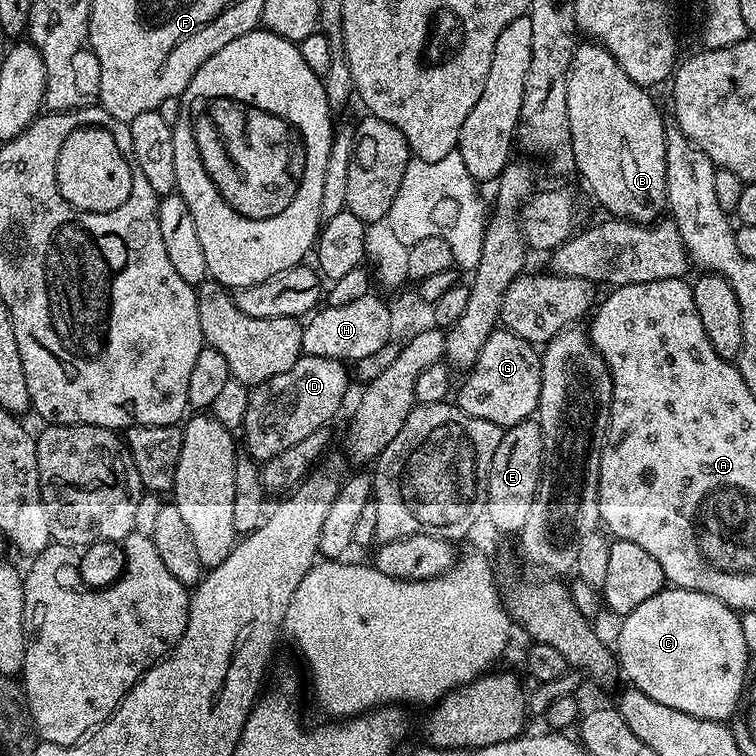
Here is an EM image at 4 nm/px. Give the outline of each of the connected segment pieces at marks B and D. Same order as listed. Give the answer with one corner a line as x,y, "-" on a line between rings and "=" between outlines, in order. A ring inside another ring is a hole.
595,42
577,43
576,53
572,55
572,69
566,82
566,111
570,114
570,134
572,135
576,172
578,176
584,179
585,186
592,191
593,198
608,211
605,213
609,217
635,220
637,224
648,224
661,219
668,207
668,199
666,198
666,138
664,137
666,121
664,121
663,114
660,113
659,106
652,102
652,94
649,89
642,87
641,84
635,84
630,78
630,74
626,74
626,70
622,70
622,66
618,66
615,58
601,44
=
301,355
285,374
276,374
249,393
242,435
247,453
258,462
265,462
283,450
288,450
316,430
327,427
338,412
348,390
350,372
336,359

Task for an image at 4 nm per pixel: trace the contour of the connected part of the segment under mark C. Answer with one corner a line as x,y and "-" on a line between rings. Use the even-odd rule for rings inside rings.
666,586
661,592
654,594
654,598
646,598
646,602
642,602
642,606
638,606
638,610
634,610
628,616
623,617
619,624
620,633
616,636
616,644
614,643
614,655
618,661
619,671
623,675
624,672
628,675
629,681
627,683
631,687
637,688
639,692
646,693
650,698
654,698
654,702
662,702
662,706
670,706
670,710
681,712
682,714
690,714
694,718
728,722
735,717
744,695
746,681
750,676
750,673
748,673
750,653
746,646
746,637
742,634
740,616
733,609
728,608
722,601
710,594
702,594
701,592
675,586

